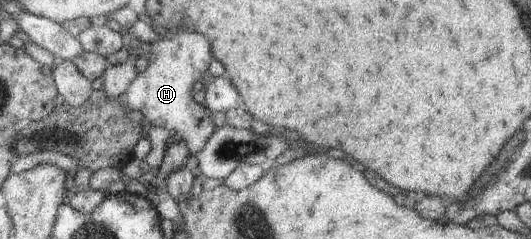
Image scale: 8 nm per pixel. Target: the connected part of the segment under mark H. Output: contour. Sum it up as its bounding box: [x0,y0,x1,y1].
[125,26,215,156]

